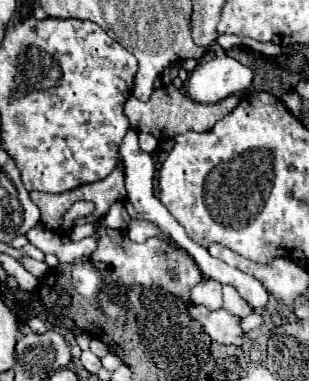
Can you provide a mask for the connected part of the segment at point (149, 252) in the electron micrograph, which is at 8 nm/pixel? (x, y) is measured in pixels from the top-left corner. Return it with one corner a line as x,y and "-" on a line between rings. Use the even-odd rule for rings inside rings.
97,229
99,235
99,245
93,251
91,259
99,261
99,263
107,263
111,265
111,283
123,283
123,285
145,285
145,287
161,287
167,289
169,293
177,295
179,299
189,301
189,289
201,279
201,271
199,265
191,259
189,253
185,253
183,249
175,249
169,247
163,239
153,237
147,239
143,243
133,243
125,231
121,229
-
171,273
177,273
177,279
171,277

